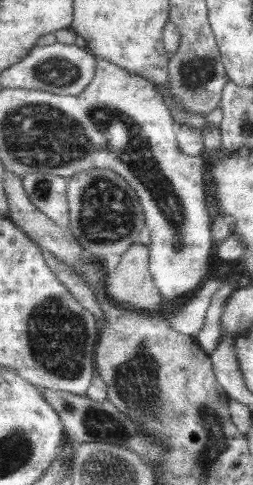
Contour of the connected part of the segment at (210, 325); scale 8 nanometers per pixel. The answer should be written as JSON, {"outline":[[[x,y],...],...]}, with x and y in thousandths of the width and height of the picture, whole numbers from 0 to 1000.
{"outline":[[[881,573],[874,594],[850,604],[834,616],[834,627],[822,631],[810,664],[771,697],[775,707],[787,711],[802,726],[838,734],[870,699],[881,695],[877,676],[870,674],[874,649],[881,643],[881,629],[897,612],[925,602],[929,592]]]}

